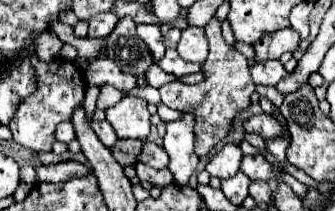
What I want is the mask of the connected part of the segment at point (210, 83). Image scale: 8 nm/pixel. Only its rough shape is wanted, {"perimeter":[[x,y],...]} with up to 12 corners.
{"perimeter":[[220,22],[200,84],[160,86],[162,102],[196,116],[194,152],[206,156],[250,106],[248,60]]}

